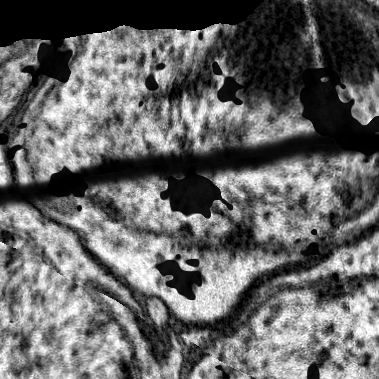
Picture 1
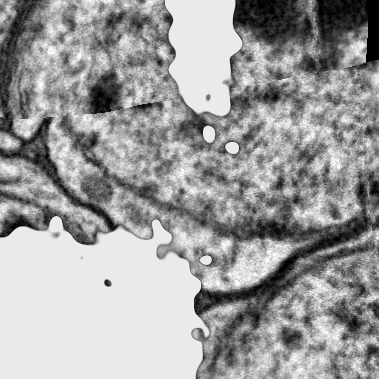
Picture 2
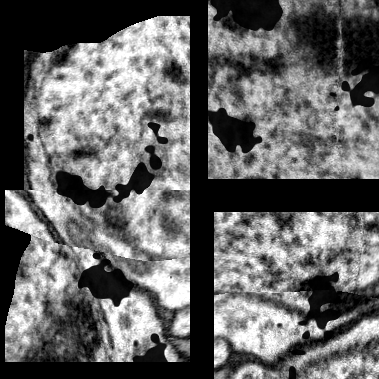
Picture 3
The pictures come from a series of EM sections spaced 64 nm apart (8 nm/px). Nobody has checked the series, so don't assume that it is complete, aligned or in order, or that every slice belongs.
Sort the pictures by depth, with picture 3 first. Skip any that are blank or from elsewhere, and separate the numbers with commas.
3, 2, 1

